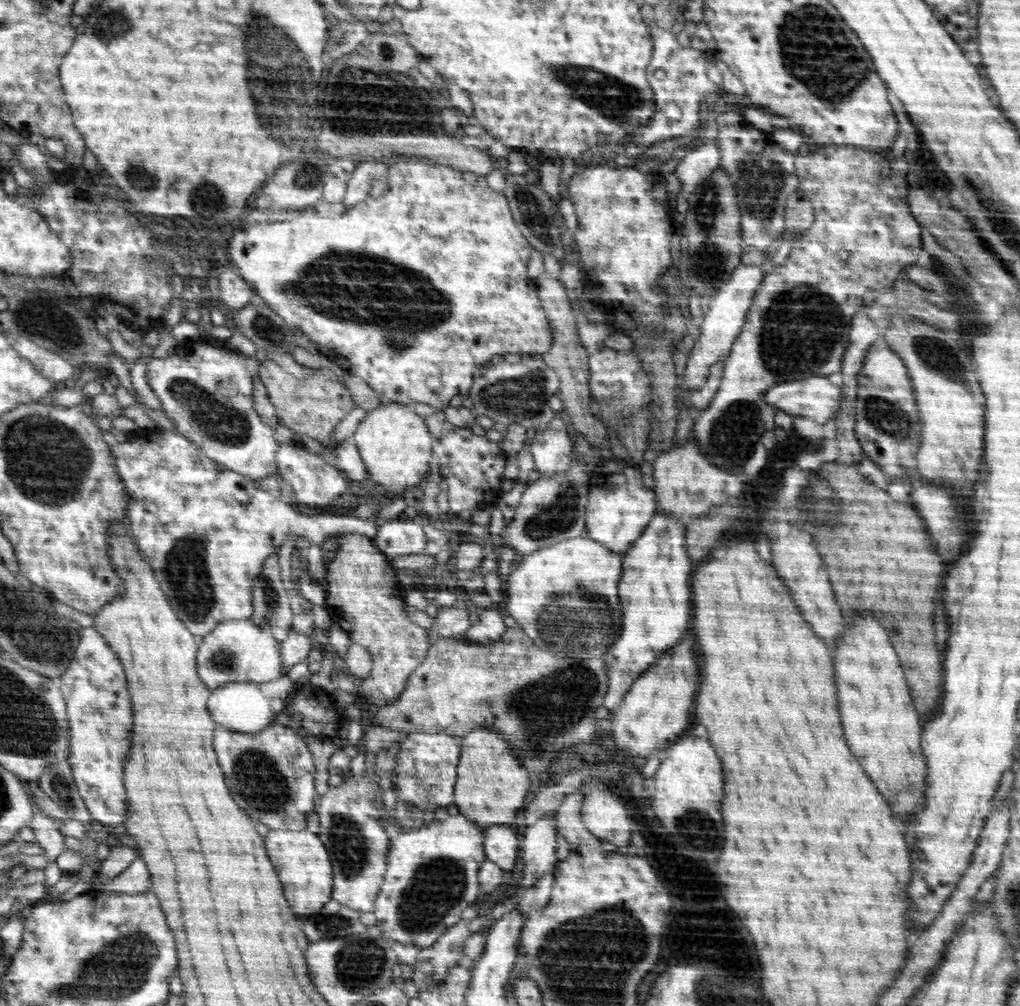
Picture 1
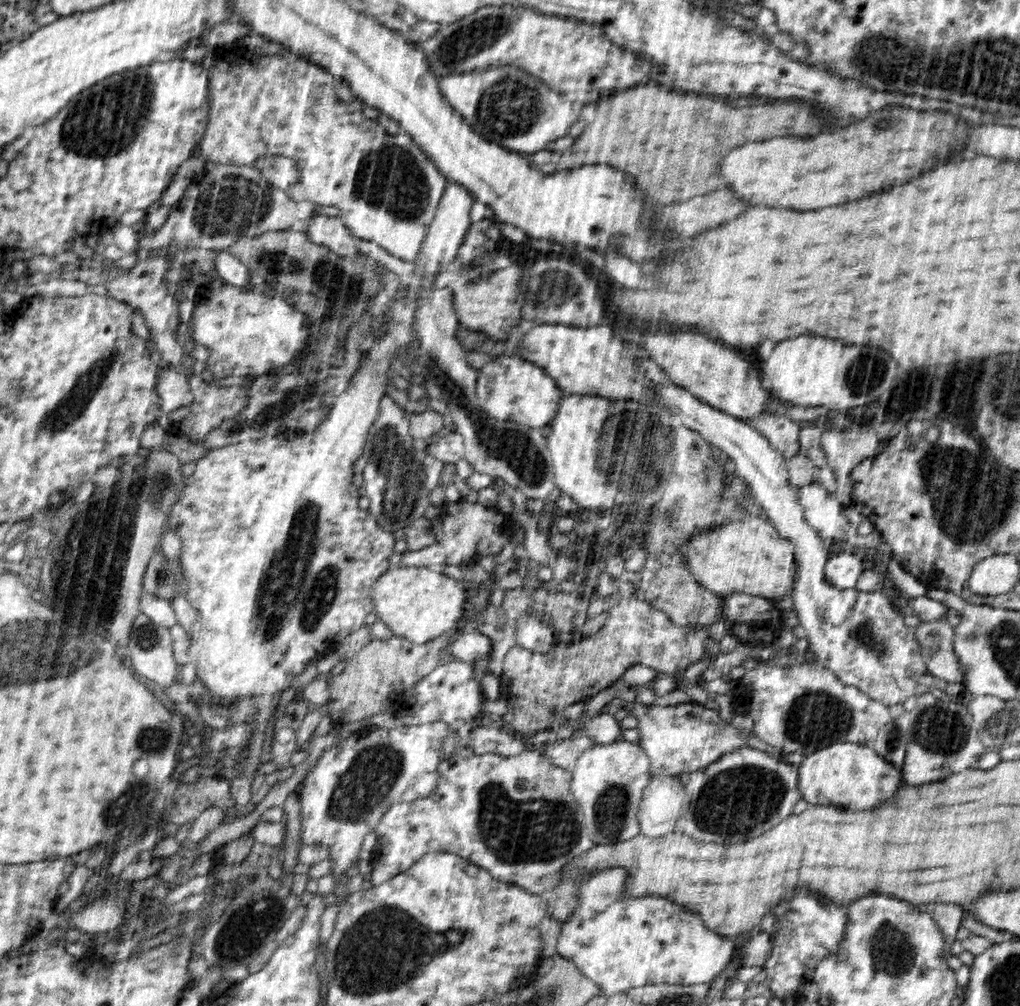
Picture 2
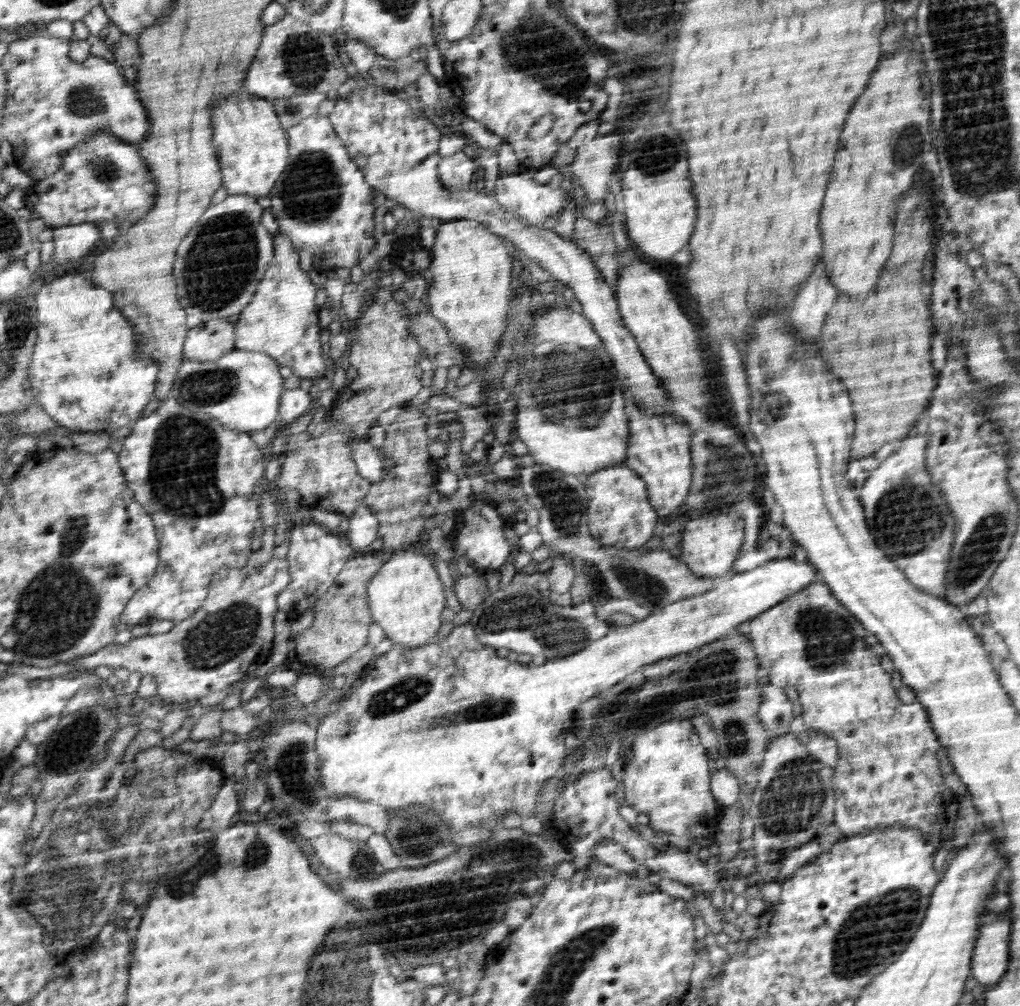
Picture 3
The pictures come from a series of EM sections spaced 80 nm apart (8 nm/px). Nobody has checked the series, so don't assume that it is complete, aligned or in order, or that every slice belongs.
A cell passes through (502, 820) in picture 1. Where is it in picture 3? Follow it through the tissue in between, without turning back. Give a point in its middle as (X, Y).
(471, 270)

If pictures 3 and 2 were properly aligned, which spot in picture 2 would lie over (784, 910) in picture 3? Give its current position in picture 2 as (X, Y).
(117, 208)

